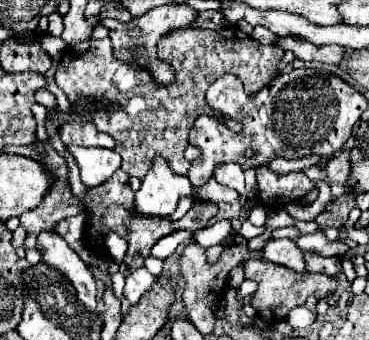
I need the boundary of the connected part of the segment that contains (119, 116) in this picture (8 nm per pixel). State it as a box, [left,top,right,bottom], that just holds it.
[55,25,283,179]

